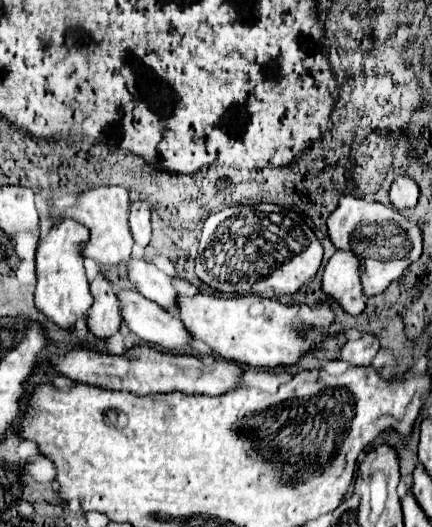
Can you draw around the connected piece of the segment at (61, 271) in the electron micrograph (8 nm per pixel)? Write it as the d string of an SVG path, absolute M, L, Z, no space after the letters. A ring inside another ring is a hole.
M62 218L58 224L50 226L50 232L40 240L36 252L36 306L40 312L50 316L62 328L74 328L78 316L84 316L92 306L92 294L88 278L82 266L82 248L88 242L86 226L72 218Z

